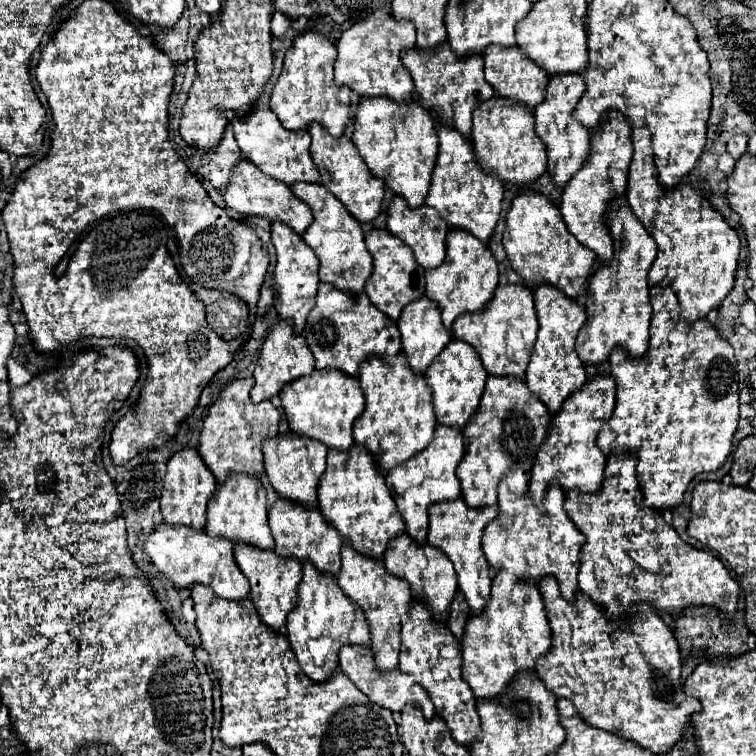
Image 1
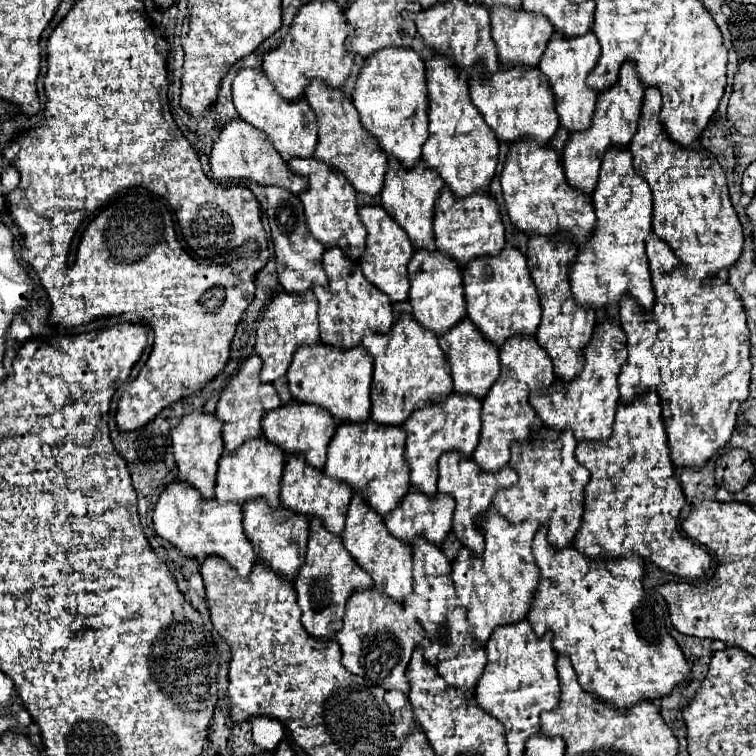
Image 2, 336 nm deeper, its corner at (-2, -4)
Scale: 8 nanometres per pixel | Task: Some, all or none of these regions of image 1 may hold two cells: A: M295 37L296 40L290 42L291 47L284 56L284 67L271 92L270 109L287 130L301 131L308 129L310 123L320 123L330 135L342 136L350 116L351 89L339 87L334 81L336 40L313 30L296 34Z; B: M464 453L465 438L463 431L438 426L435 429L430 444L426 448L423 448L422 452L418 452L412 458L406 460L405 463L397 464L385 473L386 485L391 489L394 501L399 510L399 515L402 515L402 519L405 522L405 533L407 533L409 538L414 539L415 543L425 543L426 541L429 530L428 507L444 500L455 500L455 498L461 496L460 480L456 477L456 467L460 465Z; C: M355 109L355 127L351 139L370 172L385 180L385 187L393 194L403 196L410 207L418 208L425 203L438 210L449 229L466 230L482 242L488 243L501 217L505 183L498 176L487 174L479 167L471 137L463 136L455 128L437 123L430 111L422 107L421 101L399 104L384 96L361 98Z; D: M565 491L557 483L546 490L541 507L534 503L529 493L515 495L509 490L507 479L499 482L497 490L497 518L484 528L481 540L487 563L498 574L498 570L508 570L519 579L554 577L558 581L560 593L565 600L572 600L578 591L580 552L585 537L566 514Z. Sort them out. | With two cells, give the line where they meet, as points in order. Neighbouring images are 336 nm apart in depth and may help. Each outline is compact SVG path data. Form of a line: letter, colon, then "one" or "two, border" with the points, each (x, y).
A: one
B: one
C: two, border (436, 122), (434, 127), (438, 139), (438, 149), (428, 191), (424, 198), (425, 202)
D: one

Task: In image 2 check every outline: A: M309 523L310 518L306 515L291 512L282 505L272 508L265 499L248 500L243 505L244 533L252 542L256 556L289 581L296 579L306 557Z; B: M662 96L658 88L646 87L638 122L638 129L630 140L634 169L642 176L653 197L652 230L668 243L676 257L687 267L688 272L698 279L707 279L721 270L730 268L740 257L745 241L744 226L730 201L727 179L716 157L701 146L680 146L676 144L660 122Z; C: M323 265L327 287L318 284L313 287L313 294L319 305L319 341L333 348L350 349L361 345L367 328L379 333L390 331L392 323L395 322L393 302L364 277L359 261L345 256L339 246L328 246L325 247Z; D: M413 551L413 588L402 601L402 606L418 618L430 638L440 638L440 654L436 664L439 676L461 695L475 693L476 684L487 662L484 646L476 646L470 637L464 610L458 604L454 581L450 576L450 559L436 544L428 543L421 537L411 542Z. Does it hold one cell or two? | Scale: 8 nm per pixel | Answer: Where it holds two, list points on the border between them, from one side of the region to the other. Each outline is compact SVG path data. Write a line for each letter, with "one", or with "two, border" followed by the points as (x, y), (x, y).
A: one
B: one
C: one
D: one

